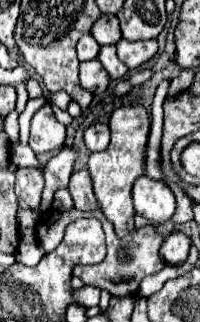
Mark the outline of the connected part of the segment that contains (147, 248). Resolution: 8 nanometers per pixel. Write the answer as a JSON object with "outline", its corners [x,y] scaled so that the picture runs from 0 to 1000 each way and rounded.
{"outline":[[[505,652],[485,658],[455,658],[465,671],[505,671],[515,683],[515,714],[525,714],[525,733],[535,733],[535,795],[515,814],[475,820],[475,826],[385,826],[375,832],[375,857],[395,857],[435,888],[475,888],[475,894],[505,894],[505,901],[535,901],[555,919],[655,919],[675,913],[685,901],[625,901],[625,882],[655,882],[655,876],[705,876],[725,857],[755,857],[755,851],[785,851],[825,814],[815,801],[795,795],[795,739],[805,727],[785,720],[775,702],[715,702],[695,714],[665,714],[625,745],[585,739],[575,714],[565,714],[565,696],[515,671]]]}

